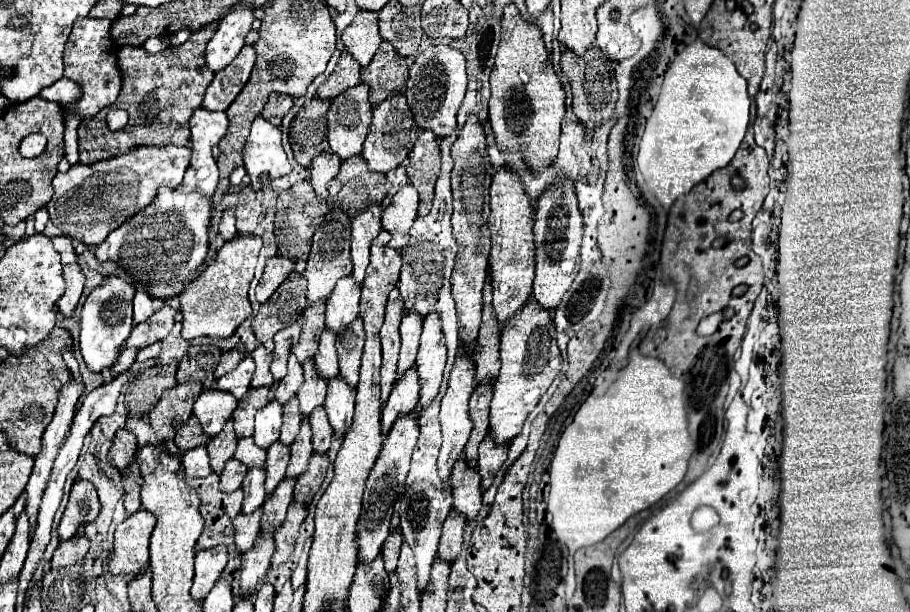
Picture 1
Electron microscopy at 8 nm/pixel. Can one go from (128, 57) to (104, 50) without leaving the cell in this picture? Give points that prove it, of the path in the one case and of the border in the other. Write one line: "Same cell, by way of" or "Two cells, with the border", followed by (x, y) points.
Two cells, with the border (108, 110), (108, 107), (112, 106), (119, 97), (122, 86), (121, 72), (119, 72), (117, 64), (119, 48)

